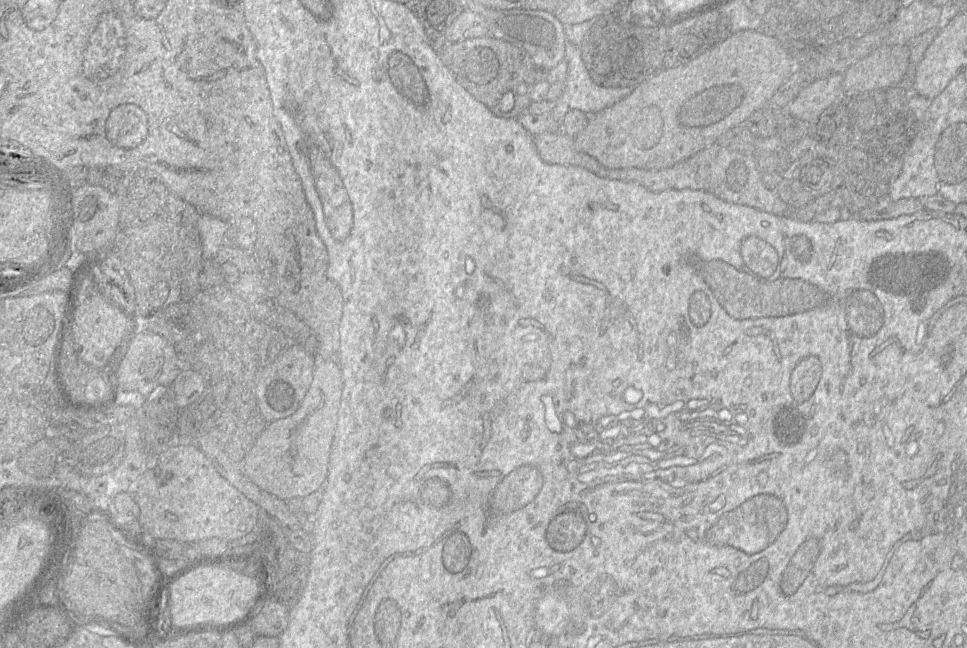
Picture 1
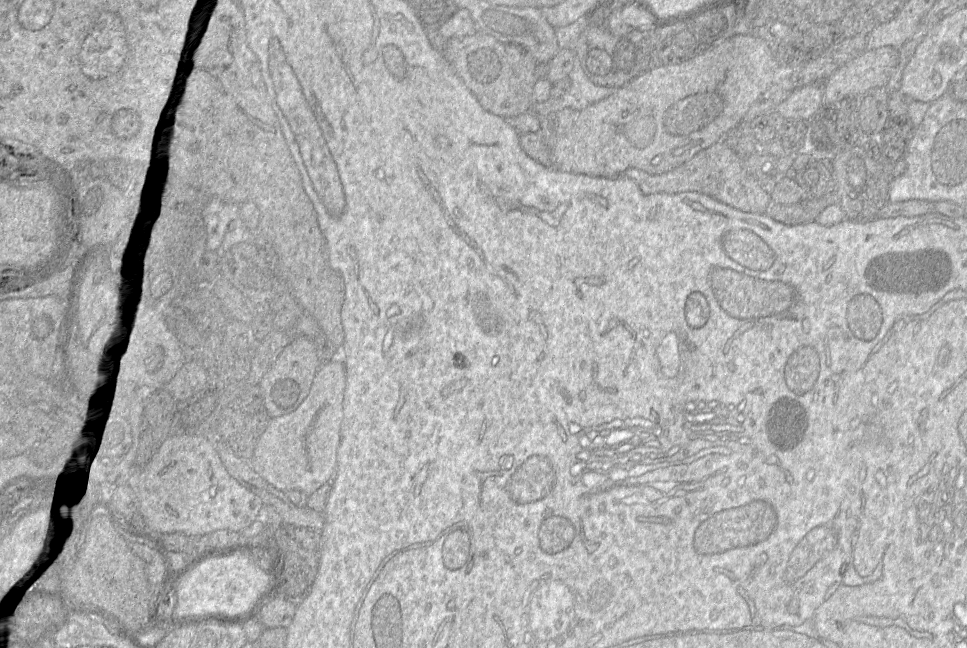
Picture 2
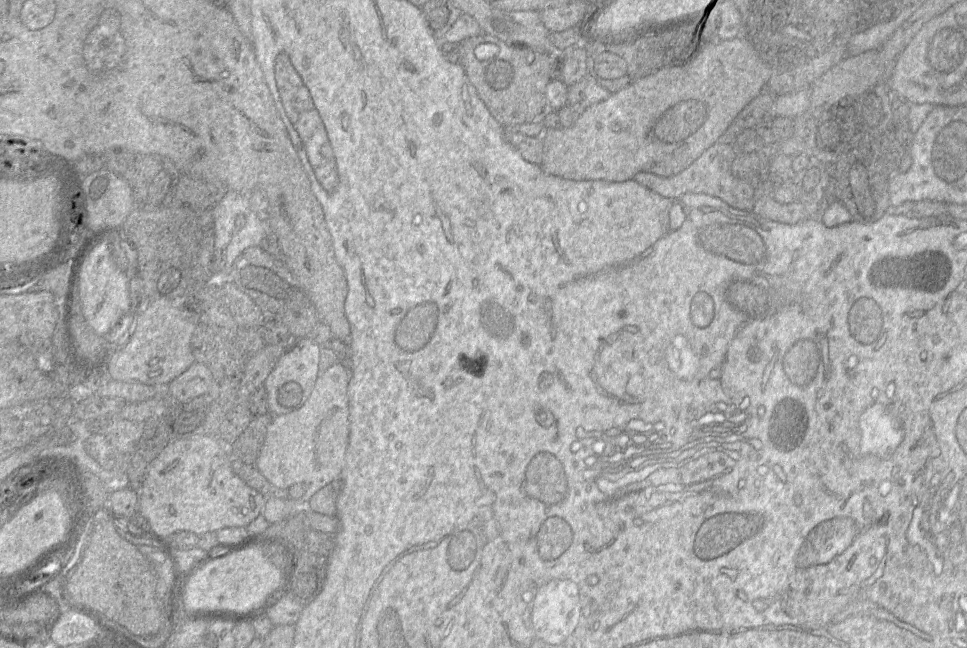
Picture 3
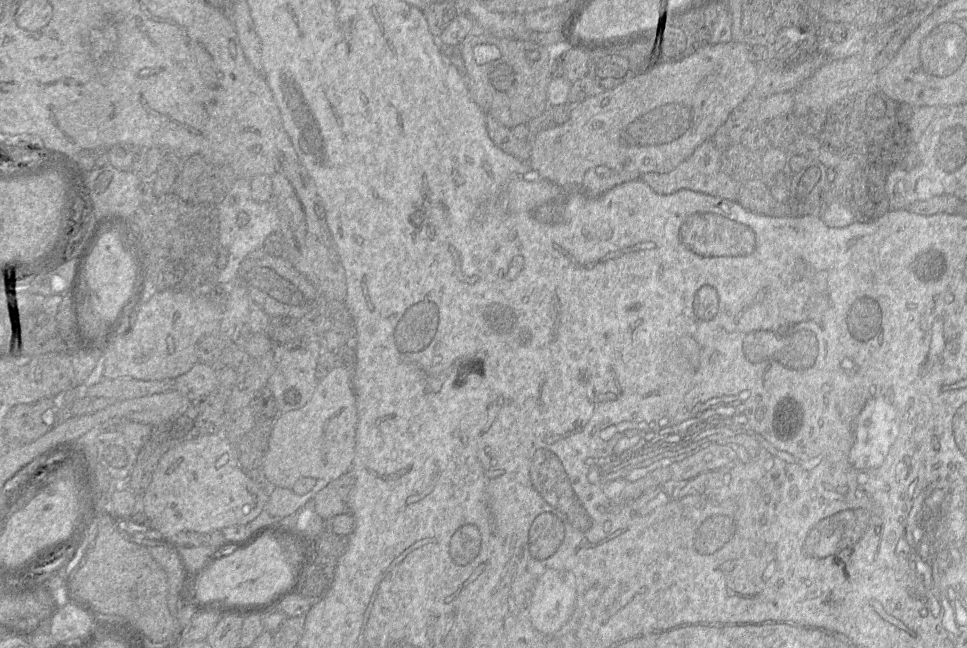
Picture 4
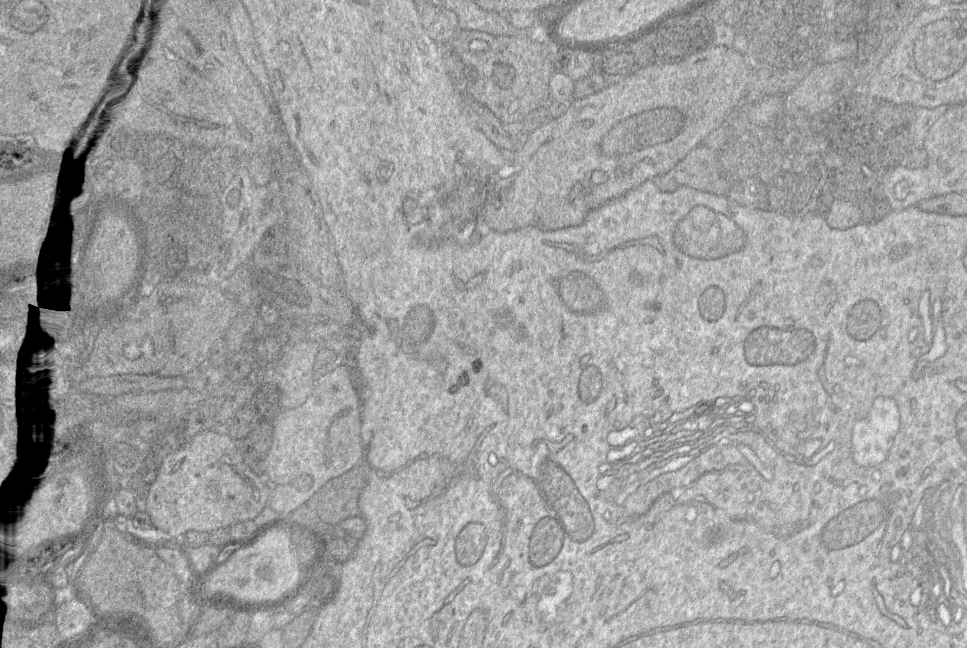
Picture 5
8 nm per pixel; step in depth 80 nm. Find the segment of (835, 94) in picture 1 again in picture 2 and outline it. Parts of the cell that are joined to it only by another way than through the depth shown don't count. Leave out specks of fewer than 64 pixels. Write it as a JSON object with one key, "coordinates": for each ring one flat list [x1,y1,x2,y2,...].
{"coordinates":[[812,83,801,88,796,88,789,97,776,108,776,113,786,119,809,121,822,106,823,83]]}

